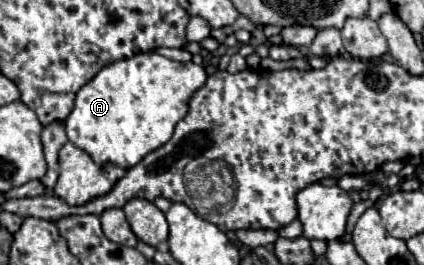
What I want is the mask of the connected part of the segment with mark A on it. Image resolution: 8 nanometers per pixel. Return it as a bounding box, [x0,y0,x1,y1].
[64,52,206,168]

